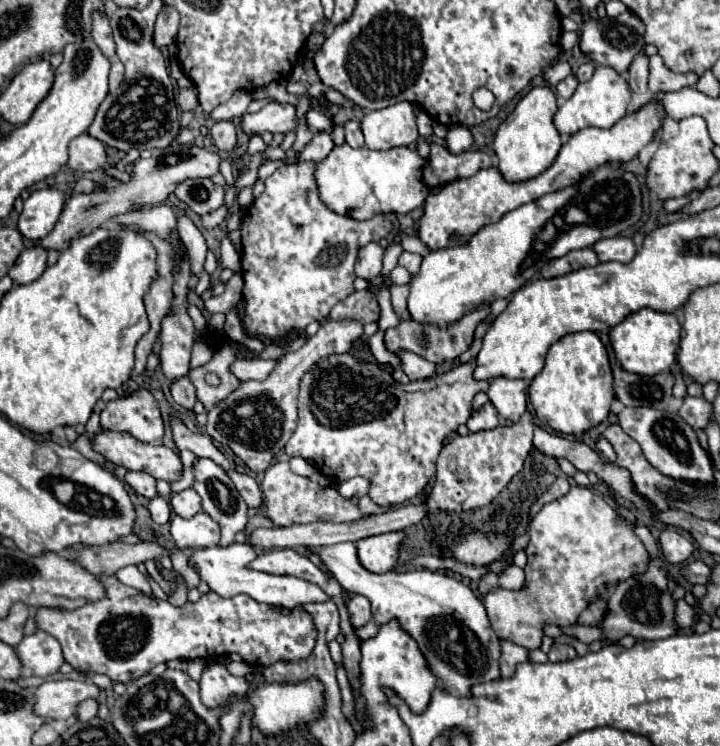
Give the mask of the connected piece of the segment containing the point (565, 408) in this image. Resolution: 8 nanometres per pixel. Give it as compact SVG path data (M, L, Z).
M575 332L557 340L549 348L545 368L531 380L529 386L529 400L537 418L561 434L573 436L605 422L613 398L613 376L607 350L595 332Z

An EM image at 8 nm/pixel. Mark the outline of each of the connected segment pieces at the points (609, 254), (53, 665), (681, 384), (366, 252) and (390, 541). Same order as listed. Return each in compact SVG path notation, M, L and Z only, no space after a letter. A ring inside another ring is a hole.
M623 236L599 240L593 246L593 250L597 252L601 262L613 262L615 260L615 262L627 264L635 256L635 244L631 242L631 238L623 238Z
M41 630L25 636L17 646L17 654L23 666L29 668L35 676L51 676L59 672L61 664L65 662L57 638Z
M677 366L677 372L675 372L675 386L673 386L673 394L677 396L677 398L685 398L687 396L687 384L685 384L685 380L683 380L683 372L681 372L681 368Z
M371 242L359 250L359 258L355 262L355 276L371 280L379 276L381 272L381 260L383 260L383 248L377 242Z
M389 532L389 534L379 534L371 538L361 538L357 546L357 556L363 568L375 574L385 574L393 570L397 564L397 552L399 544L403 540L401 532Z

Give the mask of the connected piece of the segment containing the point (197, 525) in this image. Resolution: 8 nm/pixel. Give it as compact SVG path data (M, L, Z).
M199 512L189 520L175 516L171 520L171 540L181 550L211 548L219 544L219 528L217 522L205 512Z

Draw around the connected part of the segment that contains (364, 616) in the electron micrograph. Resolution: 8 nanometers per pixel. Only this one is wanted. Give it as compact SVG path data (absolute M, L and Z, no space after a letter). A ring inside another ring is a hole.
M353 596L347 604L349 610L349 622L353 628L361 628L371 620L371 610L369 610L369 600L365 596Z

